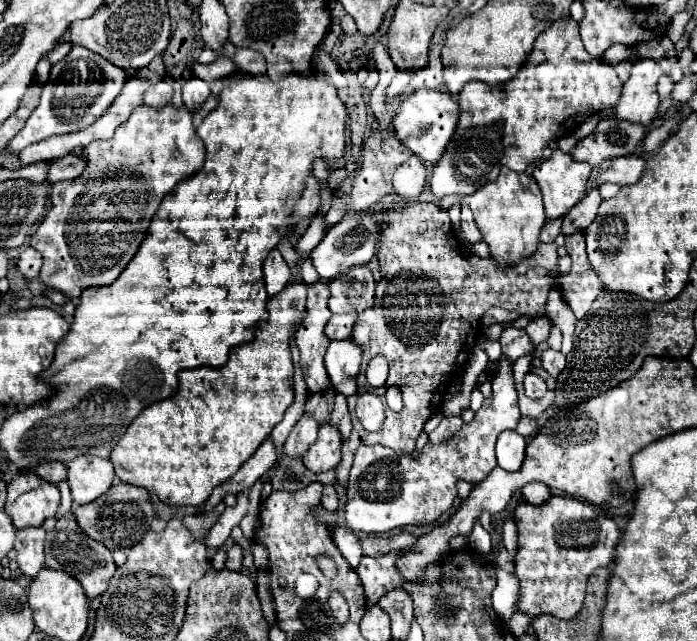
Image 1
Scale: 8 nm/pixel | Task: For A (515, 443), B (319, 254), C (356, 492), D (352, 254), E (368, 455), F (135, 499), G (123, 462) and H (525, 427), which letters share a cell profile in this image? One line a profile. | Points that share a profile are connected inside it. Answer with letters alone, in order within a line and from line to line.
A
B D
C E
F
G
H

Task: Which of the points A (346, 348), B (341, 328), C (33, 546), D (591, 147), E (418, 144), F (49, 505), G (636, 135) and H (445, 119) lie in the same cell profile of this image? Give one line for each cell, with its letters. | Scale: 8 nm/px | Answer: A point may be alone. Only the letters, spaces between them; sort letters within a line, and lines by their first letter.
A
B
C
D G
E H
F

